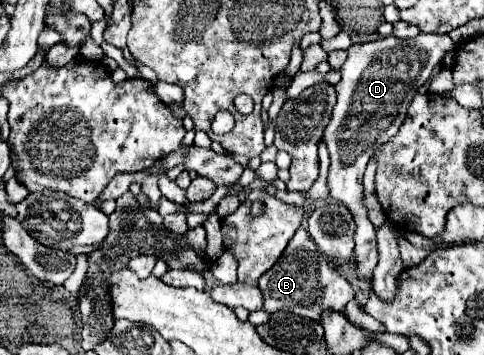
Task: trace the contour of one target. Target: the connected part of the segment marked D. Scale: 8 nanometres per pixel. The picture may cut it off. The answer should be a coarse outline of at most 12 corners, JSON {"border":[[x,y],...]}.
{"border":[[448,34],[352,44],[324,140],[328,190],[356,222],[372,282],[370,156],[396,136]]}

